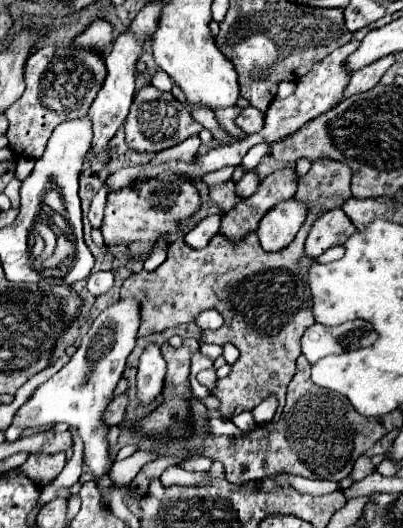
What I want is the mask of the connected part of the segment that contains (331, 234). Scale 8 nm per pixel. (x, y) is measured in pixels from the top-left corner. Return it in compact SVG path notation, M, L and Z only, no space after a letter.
M340 208L328 210L312 224L304 244L304 254L308 258L318 258L328 248L344 244L348 236L352 236L354 232L356 232L354 224Z

